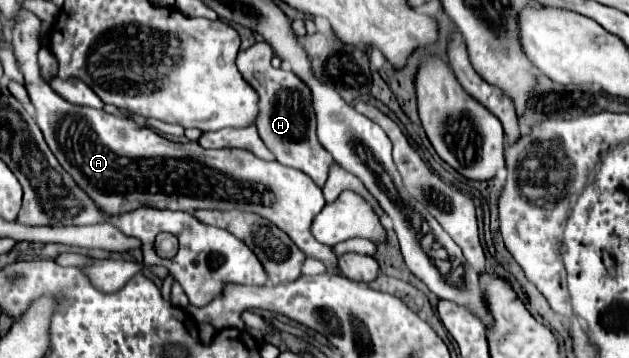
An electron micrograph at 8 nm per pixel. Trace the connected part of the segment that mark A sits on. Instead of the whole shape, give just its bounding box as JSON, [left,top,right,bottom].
[20,44,336,266]

